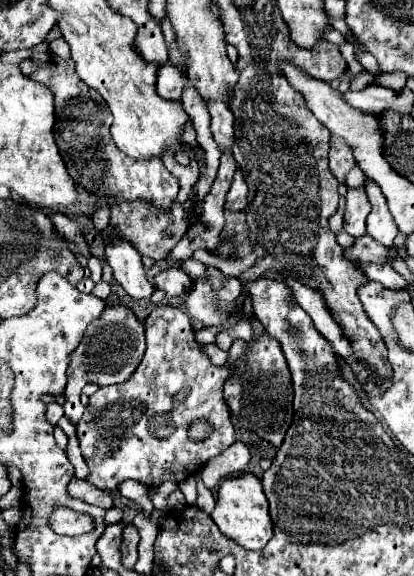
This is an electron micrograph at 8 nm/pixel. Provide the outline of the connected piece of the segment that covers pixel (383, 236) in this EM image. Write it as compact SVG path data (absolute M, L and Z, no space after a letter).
M366 179L364 189L372 203L372 211L368 215L368 235L374 237L378 243L390 247L394 243L394 237L398 235L398 227L388 211L386 197L384 197L382 189L372 179Z

